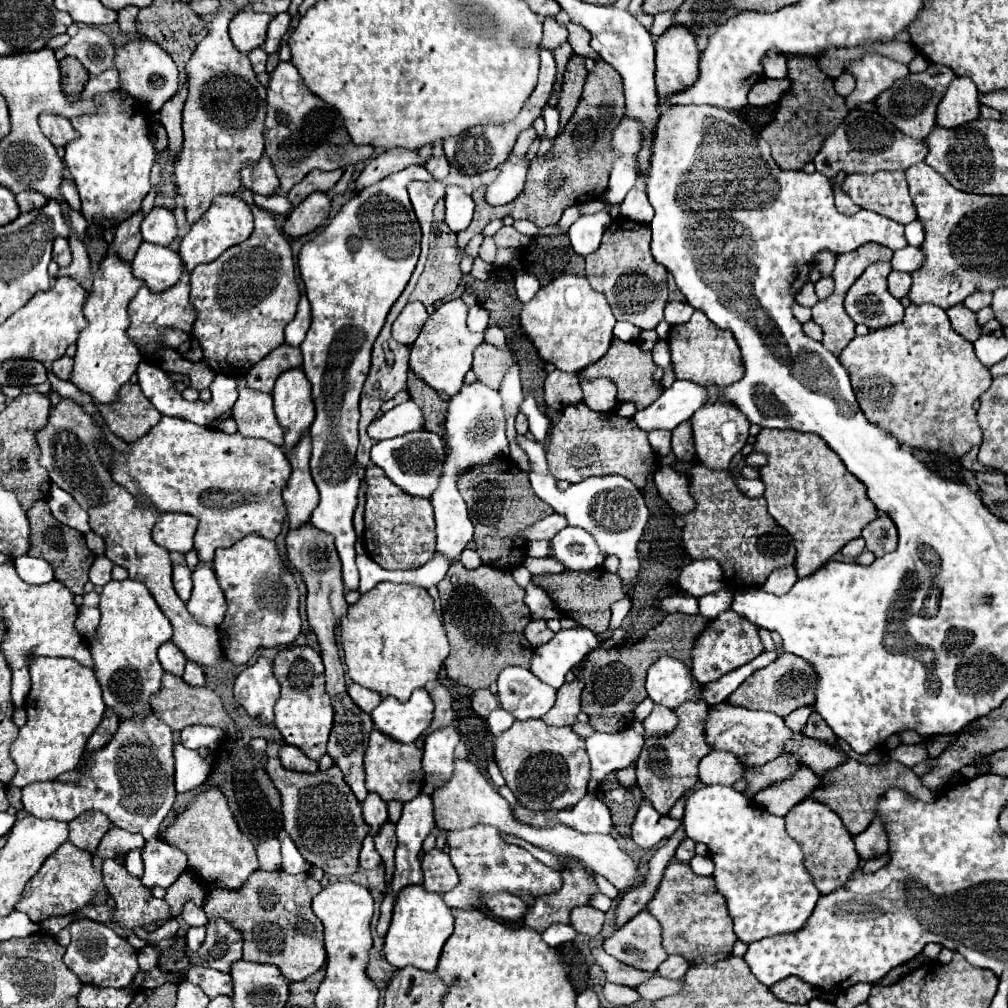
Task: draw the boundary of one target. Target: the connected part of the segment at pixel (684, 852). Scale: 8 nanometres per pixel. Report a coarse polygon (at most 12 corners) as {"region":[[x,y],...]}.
{"region":[[685,838],[675,858],[683,864],[695,856],[695,842]]}

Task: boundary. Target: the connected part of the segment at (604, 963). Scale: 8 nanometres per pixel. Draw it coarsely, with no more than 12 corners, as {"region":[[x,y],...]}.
{"region":[[601,946],[591,950],[603,968],[607,982],[635,986],[649,978],[649,972],[631,968]]}

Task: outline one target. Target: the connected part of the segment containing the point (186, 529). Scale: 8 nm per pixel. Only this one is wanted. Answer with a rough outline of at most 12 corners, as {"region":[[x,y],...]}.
{"region":[[161,514],[153,540],[169,552],[193,548],[197,518]]}

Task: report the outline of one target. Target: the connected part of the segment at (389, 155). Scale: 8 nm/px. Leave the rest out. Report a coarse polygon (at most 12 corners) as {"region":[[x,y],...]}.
{"region":[[431,146],[389,148],[371,158],[355,190],[377,184],[411,164],[425,164]]}

